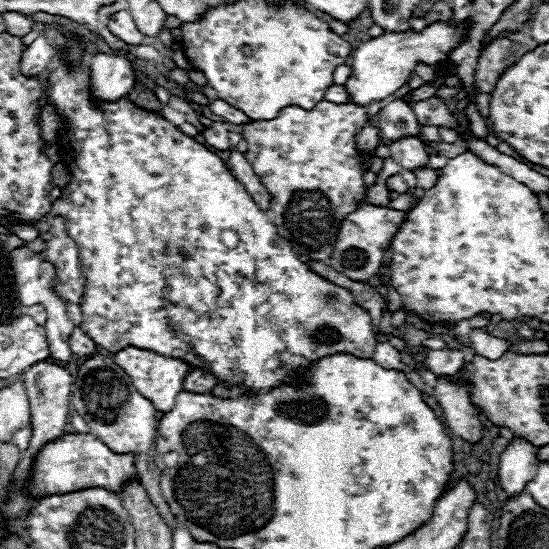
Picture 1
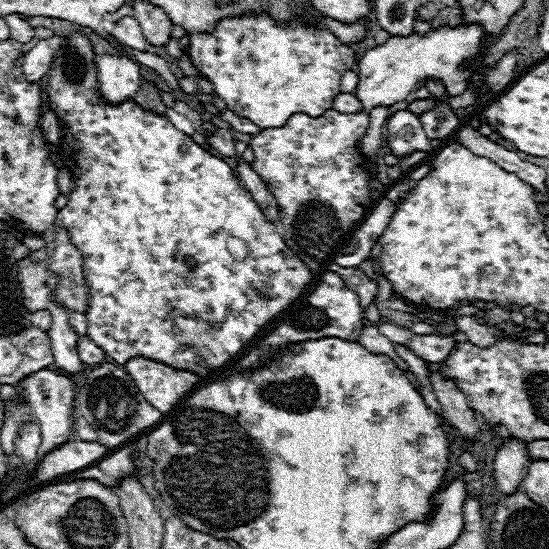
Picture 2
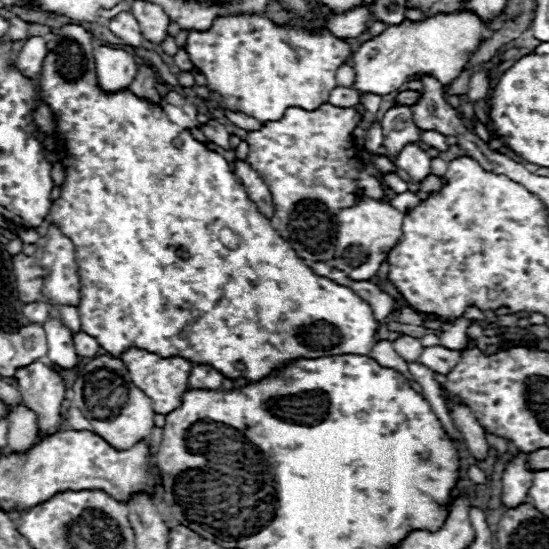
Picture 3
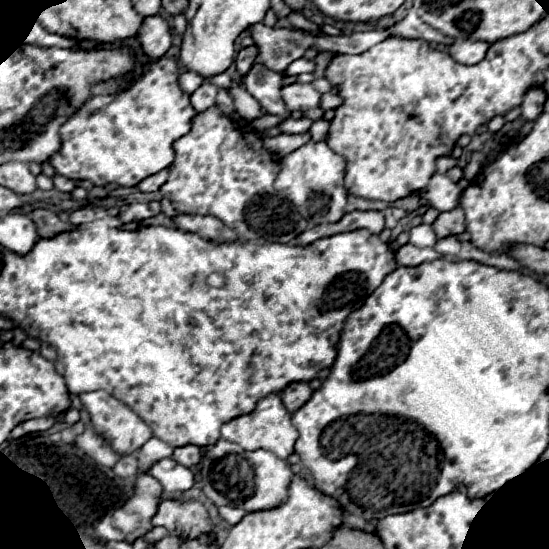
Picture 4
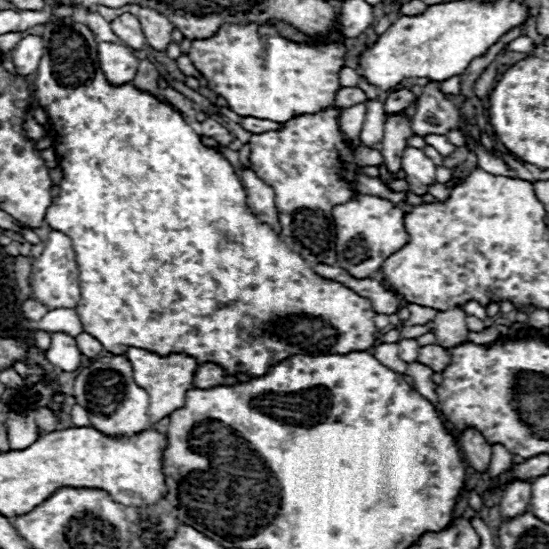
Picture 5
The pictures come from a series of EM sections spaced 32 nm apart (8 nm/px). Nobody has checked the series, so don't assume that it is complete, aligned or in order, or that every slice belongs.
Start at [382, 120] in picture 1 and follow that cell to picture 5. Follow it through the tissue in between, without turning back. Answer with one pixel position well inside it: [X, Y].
[398, 130]

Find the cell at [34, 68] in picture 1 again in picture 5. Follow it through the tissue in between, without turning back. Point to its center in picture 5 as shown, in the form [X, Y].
[27, 54]

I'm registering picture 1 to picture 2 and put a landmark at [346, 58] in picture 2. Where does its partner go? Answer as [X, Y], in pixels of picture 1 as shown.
[340, 51]

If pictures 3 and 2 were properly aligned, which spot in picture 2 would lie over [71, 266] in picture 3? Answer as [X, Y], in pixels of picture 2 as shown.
[77, 274]

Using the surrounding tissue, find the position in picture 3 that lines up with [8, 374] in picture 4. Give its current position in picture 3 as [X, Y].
[13, 163]

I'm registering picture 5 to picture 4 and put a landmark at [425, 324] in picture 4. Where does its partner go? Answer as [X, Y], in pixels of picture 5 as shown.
[349, 414]

